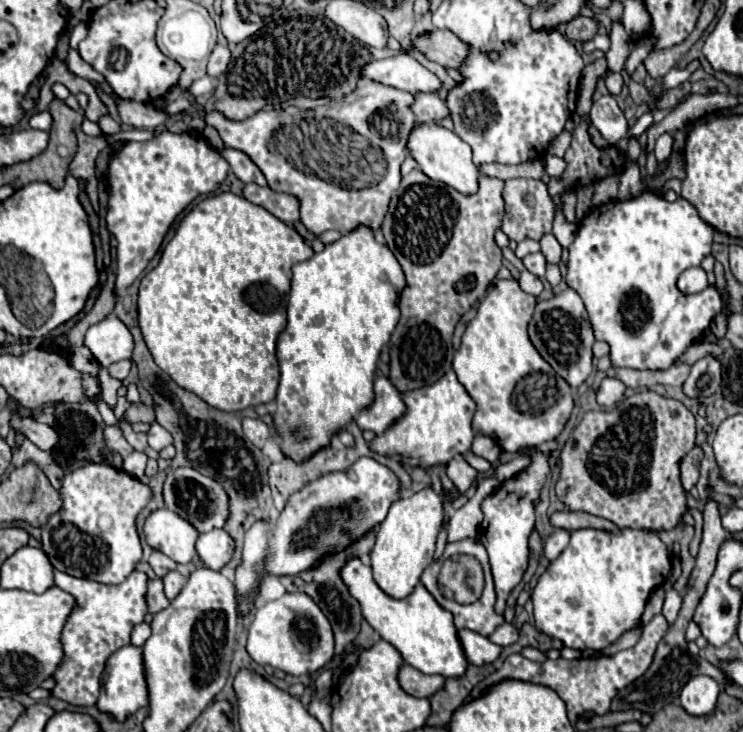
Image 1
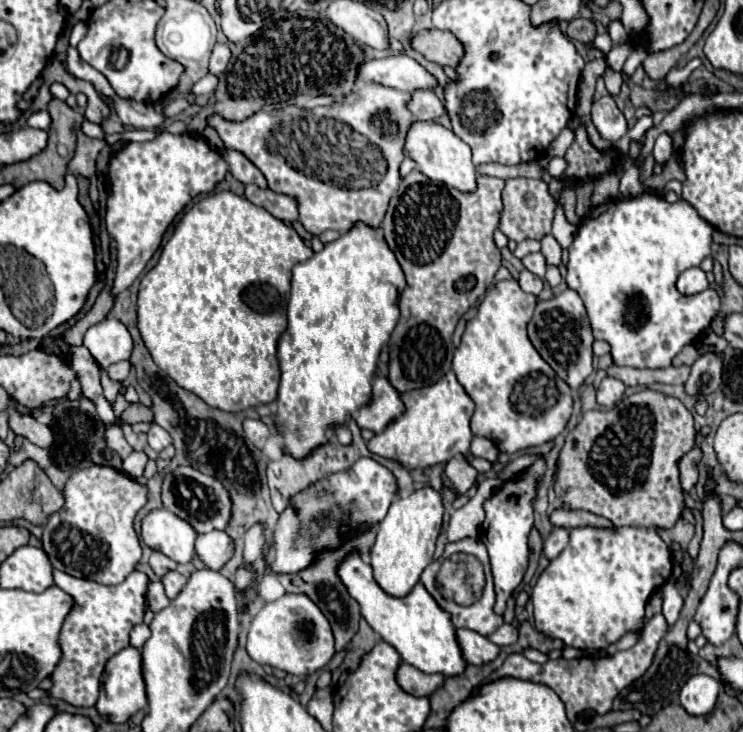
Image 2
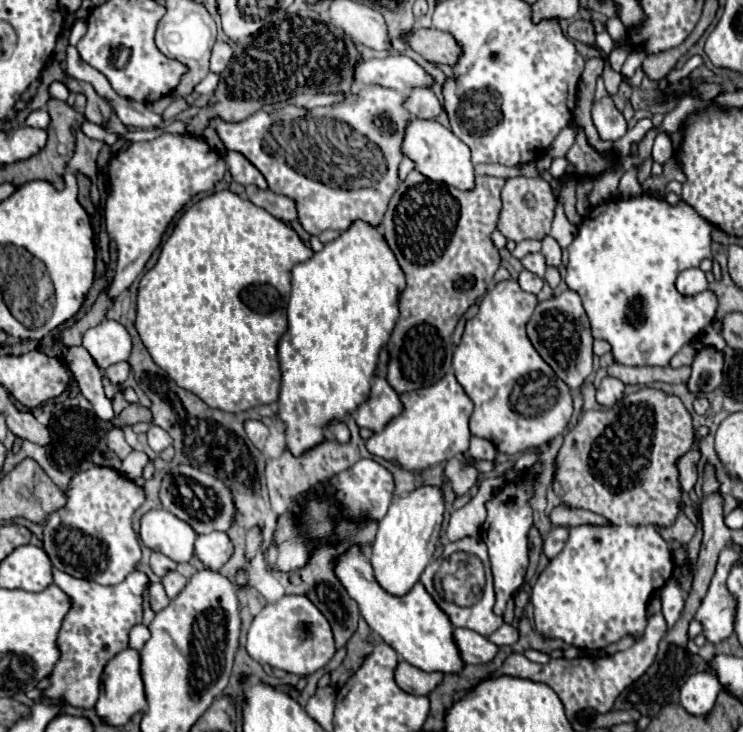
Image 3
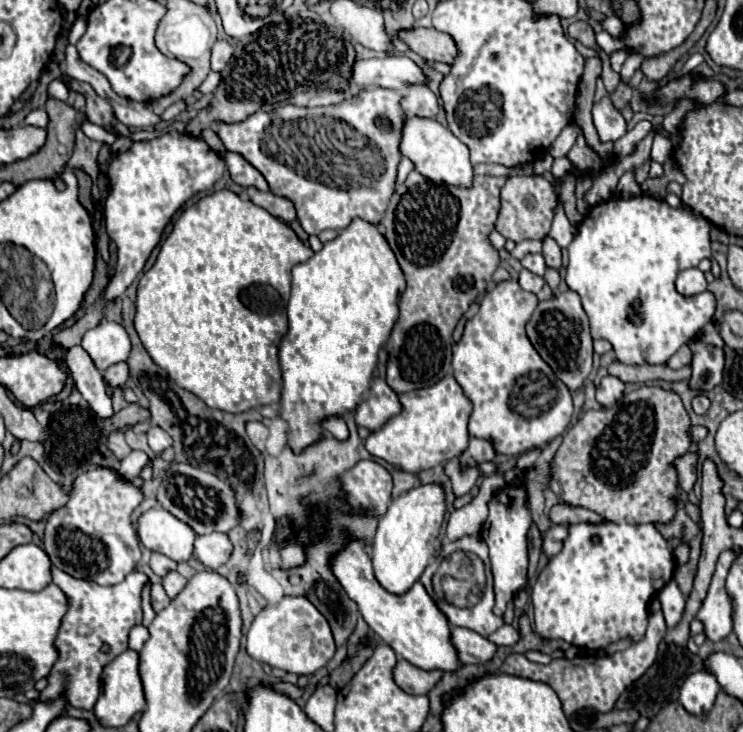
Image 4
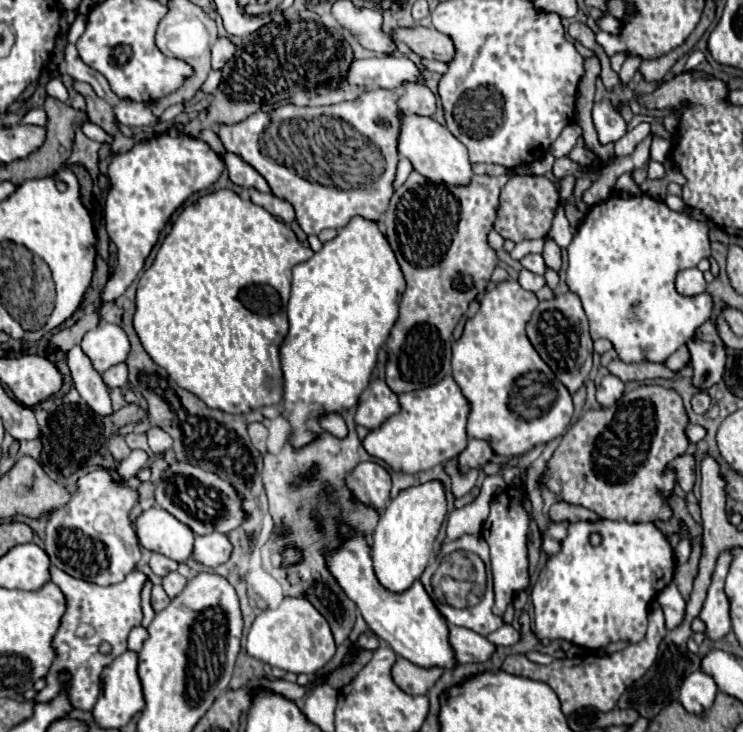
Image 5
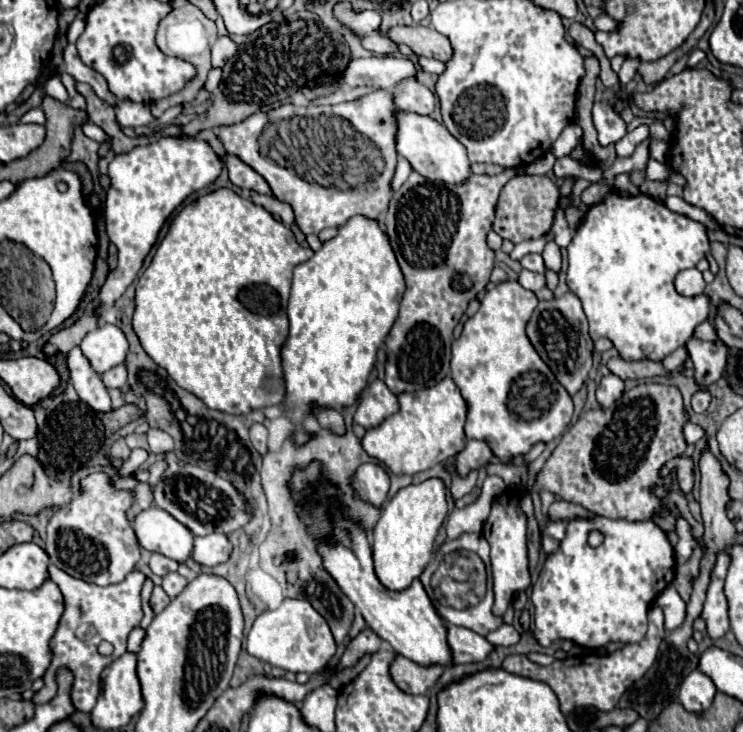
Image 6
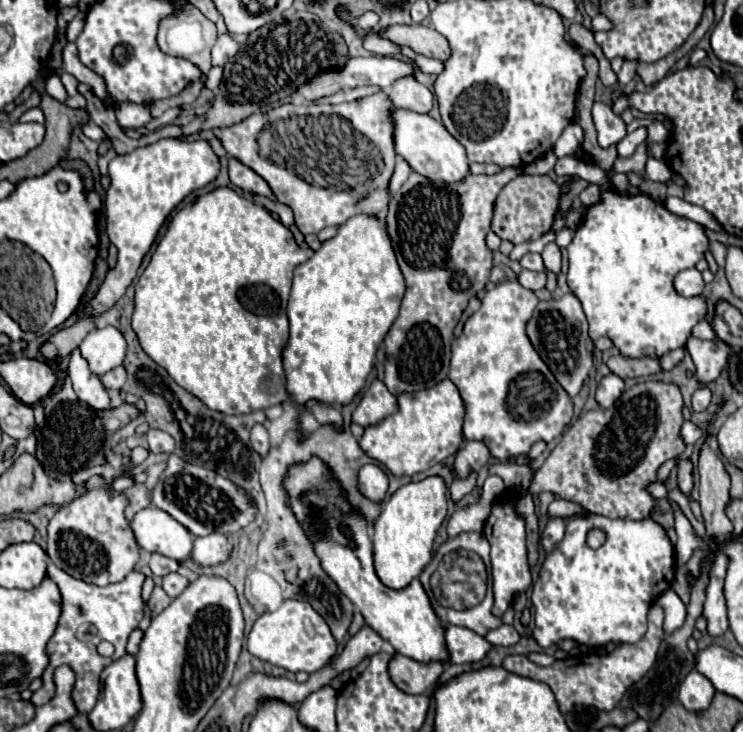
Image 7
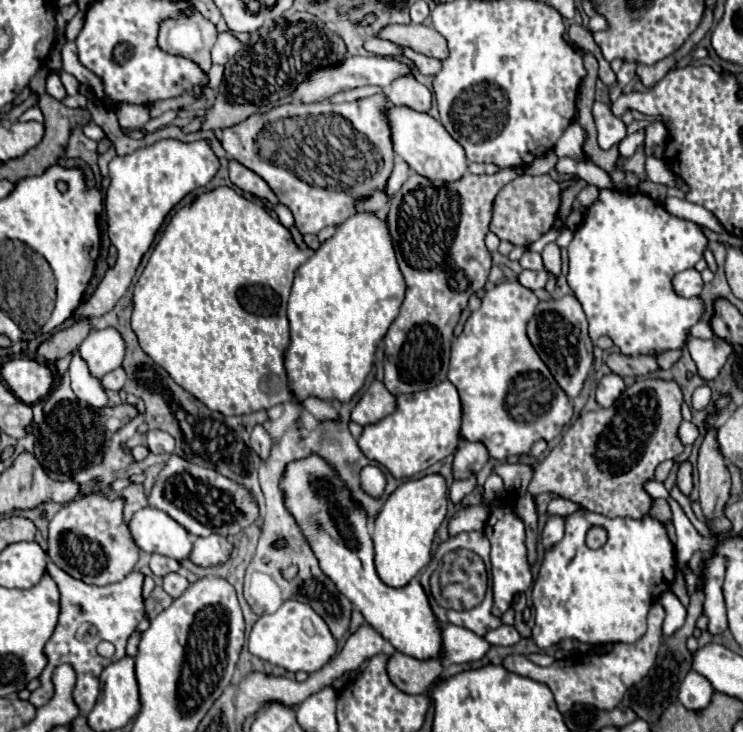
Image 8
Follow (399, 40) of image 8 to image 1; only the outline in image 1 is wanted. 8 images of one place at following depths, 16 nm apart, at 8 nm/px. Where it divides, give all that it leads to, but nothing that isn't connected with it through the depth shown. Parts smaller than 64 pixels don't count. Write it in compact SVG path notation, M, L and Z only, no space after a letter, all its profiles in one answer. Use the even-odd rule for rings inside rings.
M436 30L428 34L426 38L420 38L416 48L426 58L438 62L444 68L452 68L452 70L458 70L468 56L468 44L462 42L450 30Z

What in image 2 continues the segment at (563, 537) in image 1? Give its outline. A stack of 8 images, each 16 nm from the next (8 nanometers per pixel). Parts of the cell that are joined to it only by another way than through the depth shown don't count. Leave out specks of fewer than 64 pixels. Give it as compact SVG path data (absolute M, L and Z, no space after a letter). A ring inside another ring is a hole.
M556 528L552 534L544 540L544 556L548 560L554 560L568 544L568 530L566 528Z

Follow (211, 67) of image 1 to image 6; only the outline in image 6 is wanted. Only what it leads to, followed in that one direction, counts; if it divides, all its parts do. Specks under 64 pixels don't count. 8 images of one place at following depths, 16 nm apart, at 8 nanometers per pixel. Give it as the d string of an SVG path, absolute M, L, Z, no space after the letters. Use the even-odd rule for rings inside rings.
M220 36L212 46L212 68L222 68L236 54L236 48L238 46L230 40L230 36Z

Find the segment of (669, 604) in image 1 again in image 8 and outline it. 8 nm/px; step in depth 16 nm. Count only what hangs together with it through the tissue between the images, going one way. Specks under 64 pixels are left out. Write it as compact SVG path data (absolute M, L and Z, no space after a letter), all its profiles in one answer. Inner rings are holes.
M672 590L664 592L660 596L660 604L666 610L666 620L664 620L664 634L670 636L674 634L682 624L684 624L684 616L686 616L686 608L682 606L682 602L676 598L676 594Z

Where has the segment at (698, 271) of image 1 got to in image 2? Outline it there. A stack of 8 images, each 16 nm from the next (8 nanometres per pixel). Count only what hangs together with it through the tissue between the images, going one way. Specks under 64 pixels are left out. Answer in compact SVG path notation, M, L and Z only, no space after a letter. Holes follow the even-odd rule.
M688 268L680 274L678 278L678 290L682 294L698 294L702 290L708 288L708 280L706 280L706 272L702 268Z

